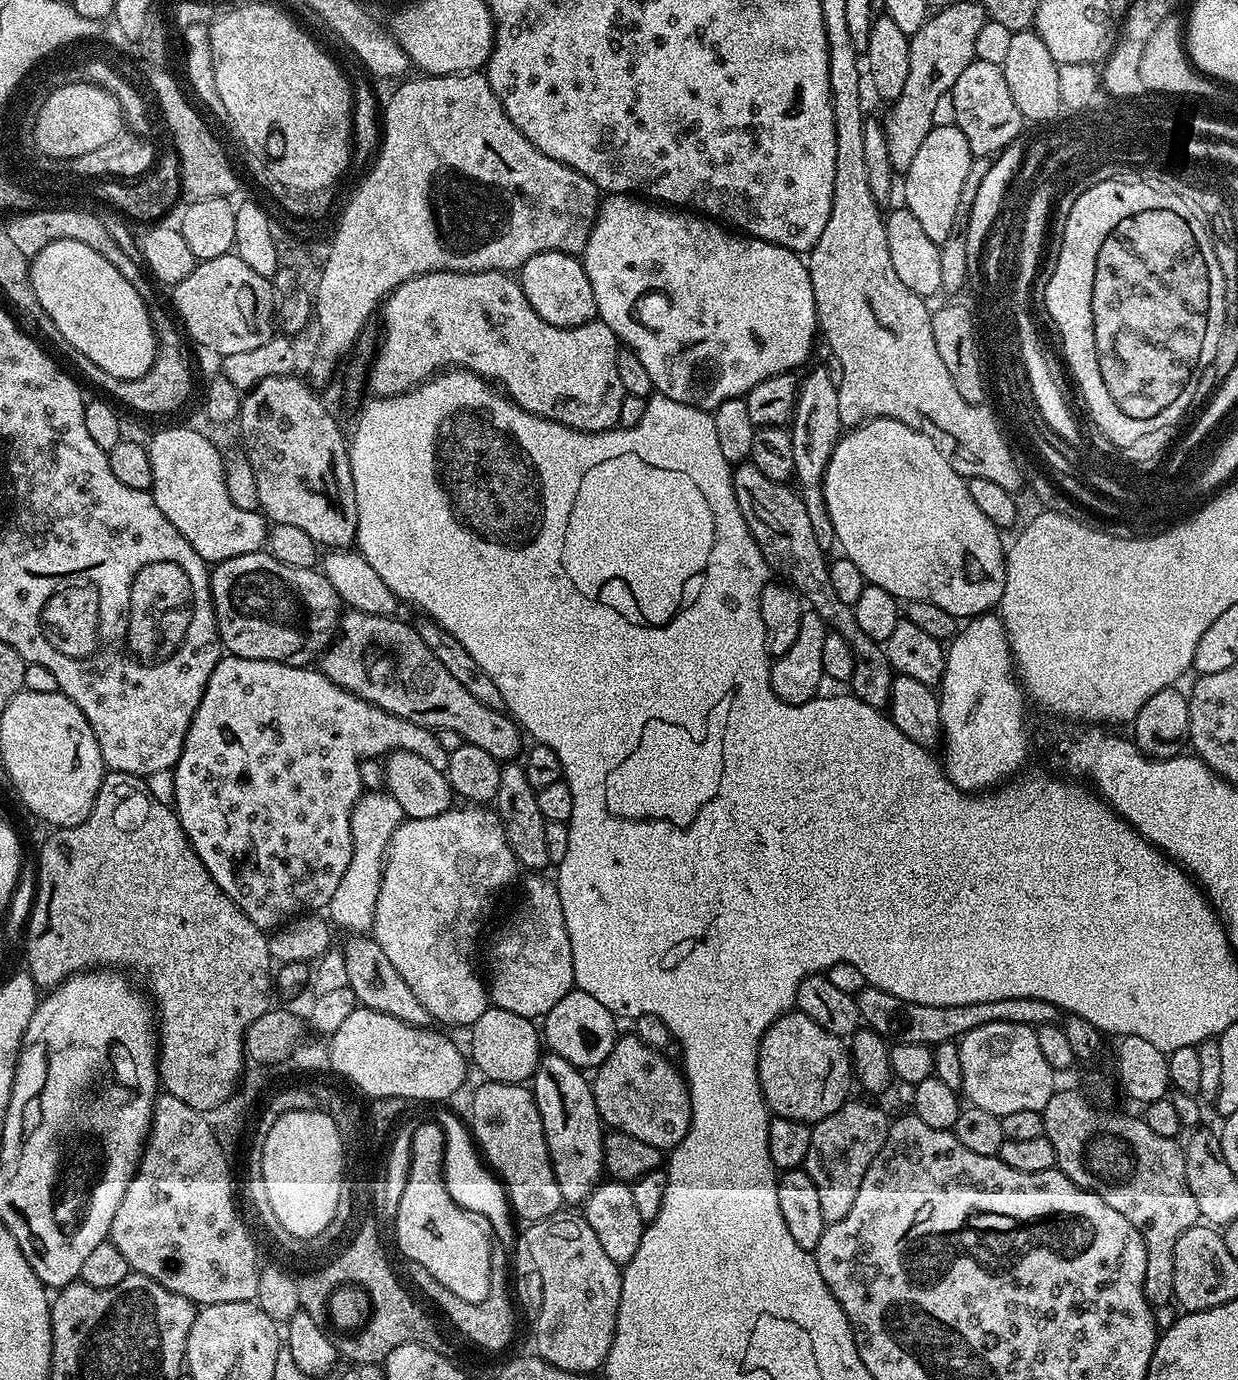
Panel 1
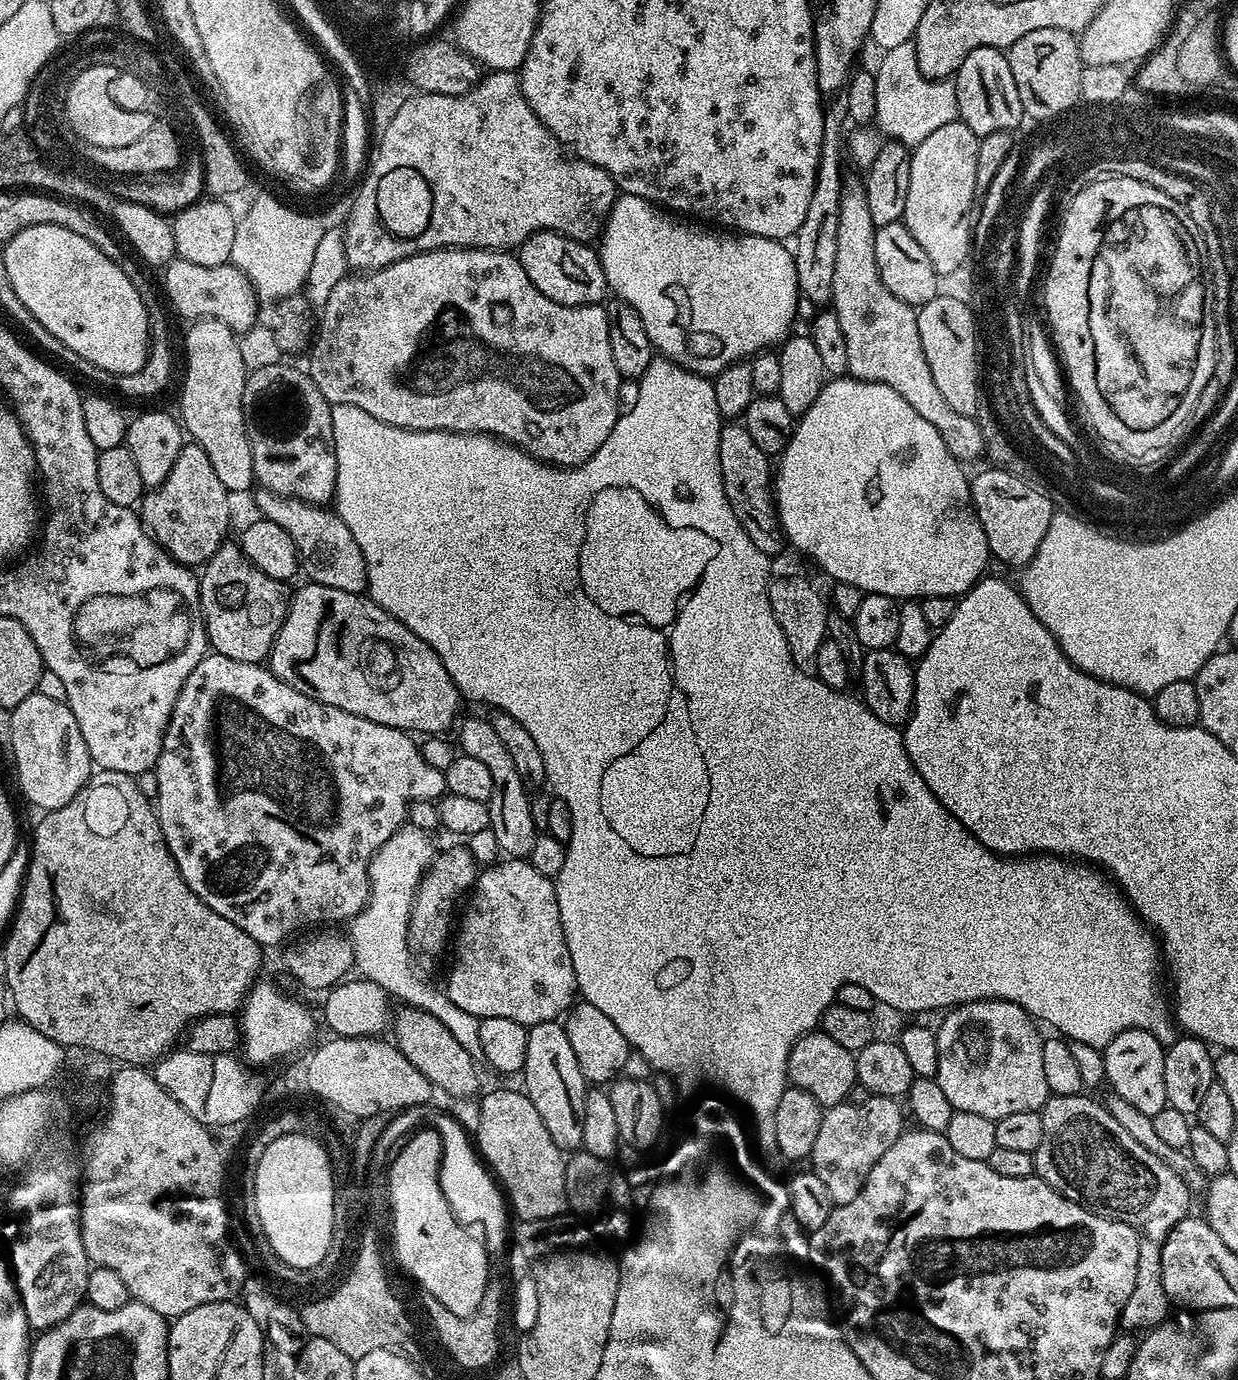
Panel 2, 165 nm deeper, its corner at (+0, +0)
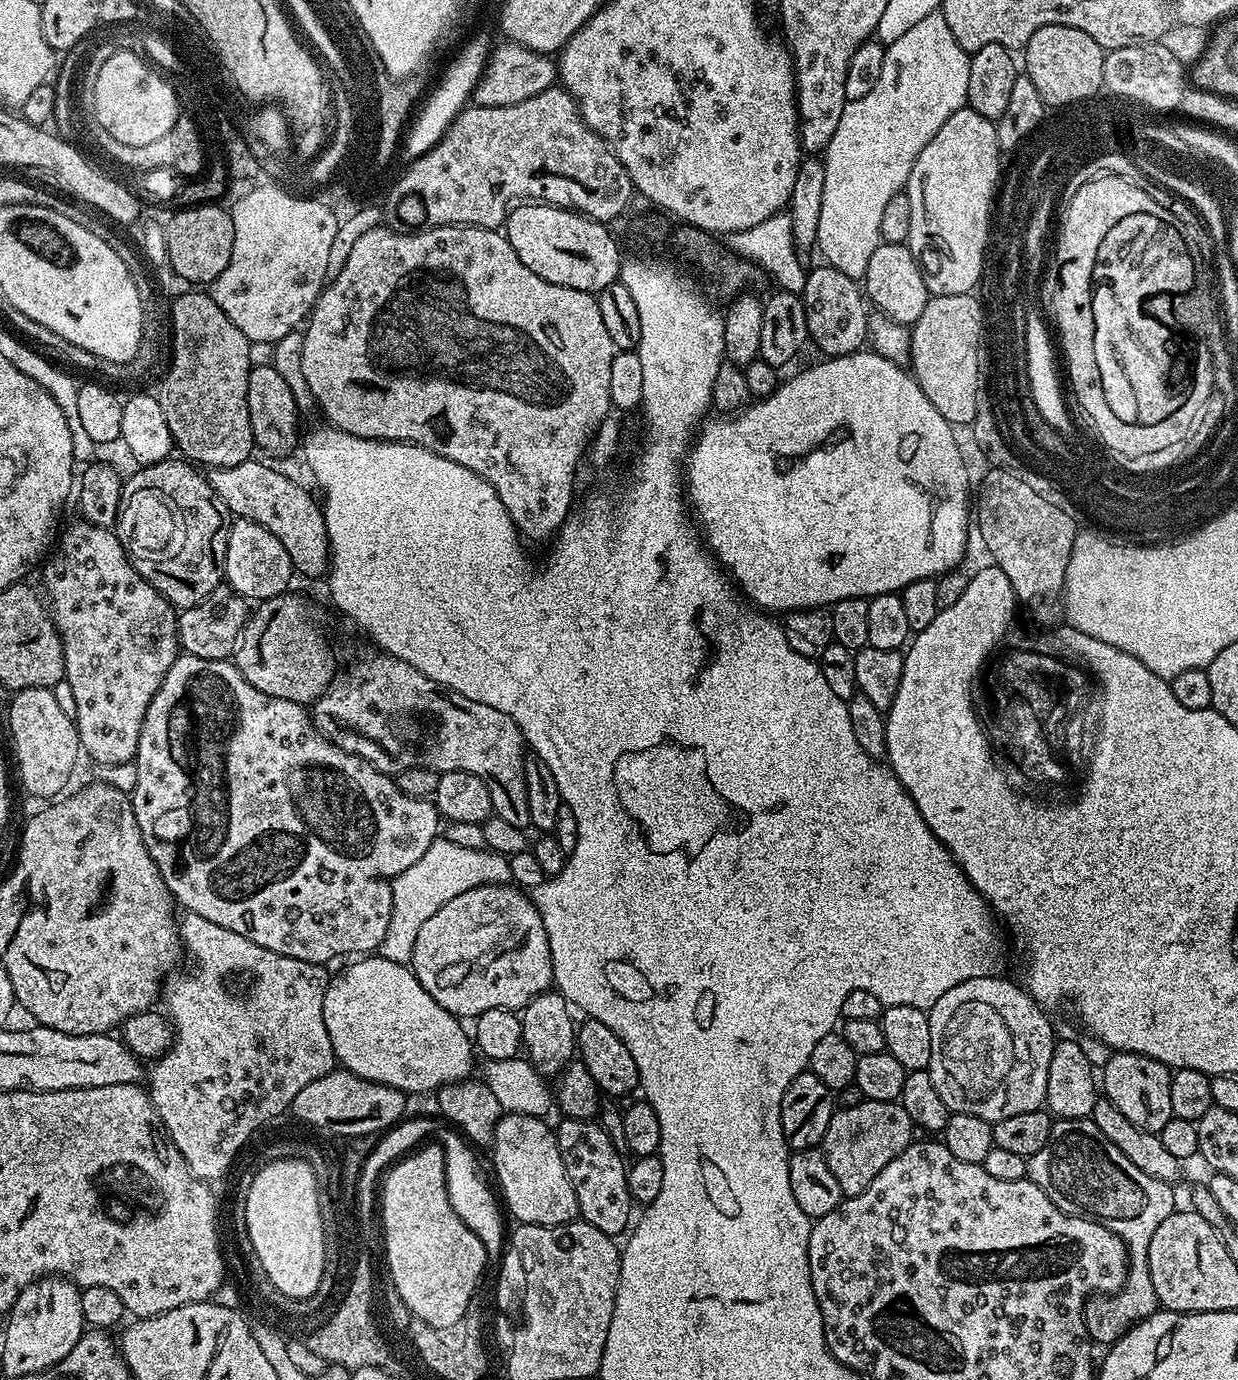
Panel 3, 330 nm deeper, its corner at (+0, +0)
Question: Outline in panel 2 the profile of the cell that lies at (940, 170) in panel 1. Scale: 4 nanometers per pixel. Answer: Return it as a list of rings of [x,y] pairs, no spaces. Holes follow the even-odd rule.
[[[957,118],[949,122],[946,126],[938,126],[938,130],[934,130],[934,134],[929,134],[927,138],[922,138],[922,142],[911,149],[910,190],[906,190],[906,210],[904,211],[902,222],[906,226],[906,230],[910,230],[910,234],[914,234],[914,242],[918,242],[918,246],[922,246],[922,250],[926,250],[926,258],[930,258],[936,275],[940,278],[954,275],[967,262],[968,251],[972,248],[972,203],[977,203],[978,200],[976,191],[974,190],[974,174],[978,171],[979,145],[980,137],[974,134],[974,130],[970,130],[970,126],[966,126]]]

